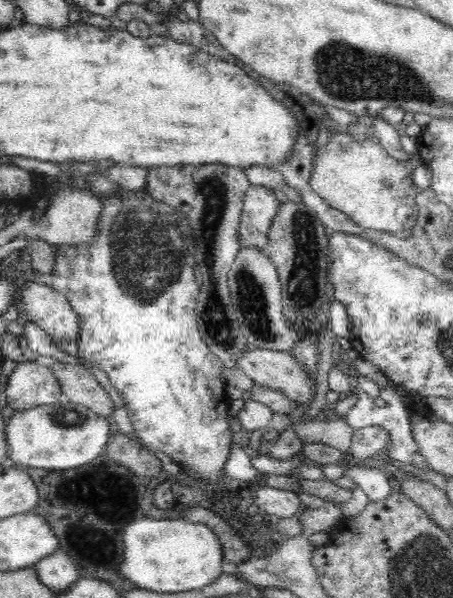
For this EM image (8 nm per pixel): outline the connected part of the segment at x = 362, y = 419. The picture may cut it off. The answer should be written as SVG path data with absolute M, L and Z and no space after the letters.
M388 382L380 389L380 398L384 400L386 405L376 405L376 401L372 399L364 391L359 393L359 399L356 405L348 411L344 419L354 429L364 425L381 425L386 432L388 432L388 447L389 456L392 459L403 461L404 463L417 463L422 465L425 459L420 454L416 442L412 439L412 430L410 429L410 418L407 415L407 407L405 406L402 392L400 392L400 385L394 382Z

